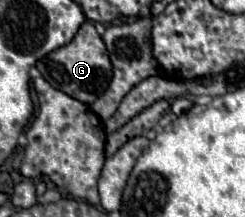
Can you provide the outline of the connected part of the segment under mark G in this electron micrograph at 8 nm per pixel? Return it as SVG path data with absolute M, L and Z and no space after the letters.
M86 21L80 31L76 33L76 37L52 51L50 55L46 55L44 59L40 59L36 63L38 71L42 73L42 77L58 91L64 91L66 95L86 103L86 105L92 105L108 87L110 83L110 77L112 77L112 65L110 65L110 59L108 59L108 53L106 53L106 47L104 47L104 41L102 37L96 33L94 25L90 21Z

